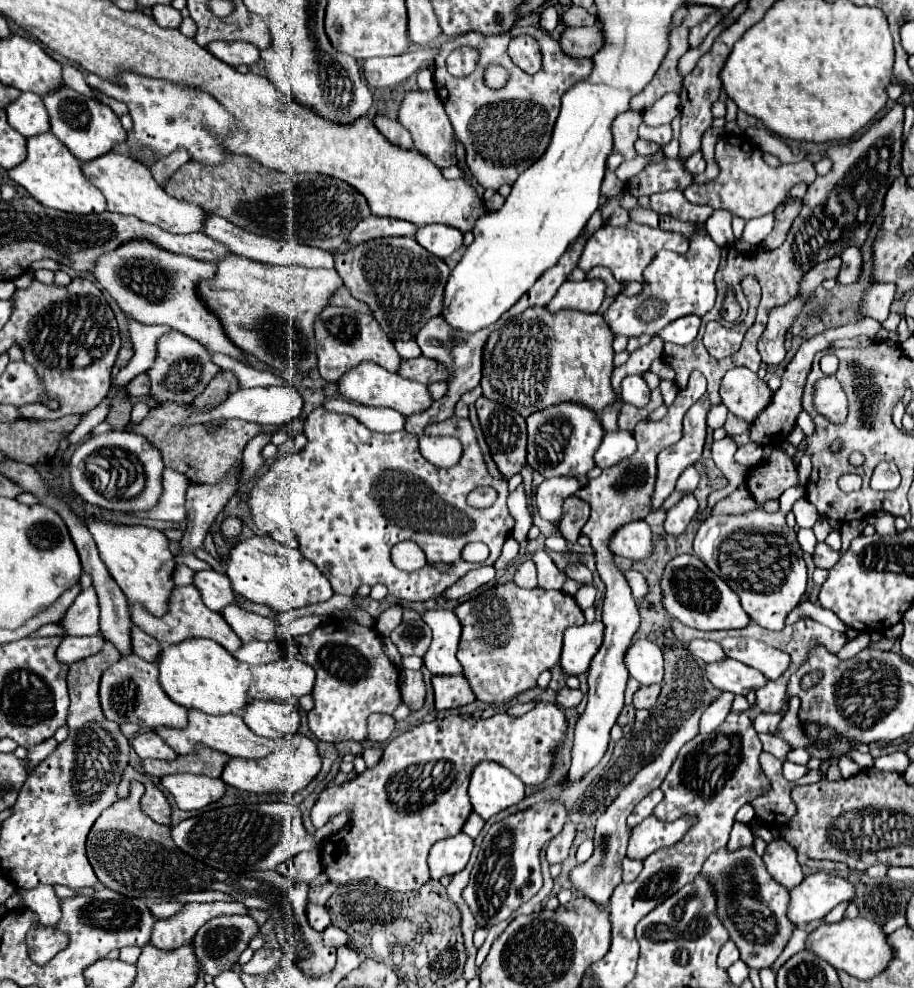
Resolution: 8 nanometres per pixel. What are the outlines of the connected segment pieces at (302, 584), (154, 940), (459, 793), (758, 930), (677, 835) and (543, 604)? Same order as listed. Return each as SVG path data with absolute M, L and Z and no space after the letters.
M254 535L246 541L238 541L230 549L226 573L238 595L252 603L270 607L276 615L328 601L334 595L330 581L316 569L314 563L304 559L298 549L288 549L276 543L270 535Z
M230 901L230 903L186 903L176 915L166 917L166 919L156 919L150 935L150 943L158 949L176 949L184 943L190 943L194 933L212 917L218 915L246 915L248 907Z
M540 701L532 711L528 711L522 717L512 717L506 711L496 713L488 719L462 719L458 715L450 715L444 719L416 725L414 729L390 741L390 745L384 749L380 763L374 769L366 769L352 781L338 787L326 787L320 793L312 809L314 827L326 825L330 819L334 819L346 809L352 811L350 823L340 833L324 841L322 871L334 883L374 879L380 887L392 891L420 889L430 879L426 863L430 847L436 841L458 835L472 813L472 805L468 801L468 783L472 769L482 761L494 761L510 769L514 775L518 775L526 785L538 787L548 779L556 753L564 745L566 733L568 721L564 717L564 711L558 705L546 701Z
M722 847L718 853L714 853L714 855L710 855L706 859L706 865L702 867L702 873L710 879L710 883L716 889L716 895L718 895L718 917L726 925L726 929L730 933L730 939L738 945L740 959L750 969L770 967L778 959L778 955L782 953L782 949L786 947L792 931L796 929L796 925L786 915L788 901L790 901L786 889L782 889L770 877L770 873L764 867L764 861L756 855L754 849L740 849L738 853L730 853L726 847Z
M684 815L676 821L660 821L656 817L648 817L630 833L630 845L628 845L628 857L630 859L646 859L658 849L672 847L678 843L690 827L696 823L694 815Z
M516 583L496 585L454 609L462 621L458 661L476 697L484 703L510 701L514 695L534 689L542 671L560 661L566 627L584 623L574 597L562 591L522 589Z

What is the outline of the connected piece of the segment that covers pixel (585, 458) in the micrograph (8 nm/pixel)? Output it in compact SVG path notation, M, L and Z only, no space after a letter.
M558 403L526 417L528 423L528 465L546 479L570 475L584 479L594 467L594 453L604 437L598 415L580 403Z

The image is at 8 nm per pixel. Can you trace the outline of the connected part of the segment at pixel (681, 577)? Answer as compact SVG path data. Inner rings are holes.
M678 555L666 565L662 575L662 593L666 611L688 627L718 631L744 629L750 623L750 617L740 605L740 597L720 577L714 577L714 573L706 569L706 565L694 555Z

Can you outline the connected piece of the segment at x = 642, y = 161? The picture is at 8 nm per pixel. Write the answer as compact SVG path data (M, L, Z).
M636 157L632 161L624 161L618 169L616 169L616 175L622 183L628 183L636 173L640 173L644 167L648 165L648 157Z

